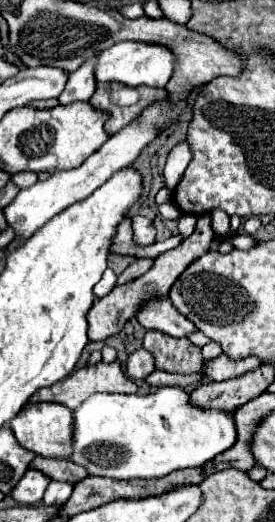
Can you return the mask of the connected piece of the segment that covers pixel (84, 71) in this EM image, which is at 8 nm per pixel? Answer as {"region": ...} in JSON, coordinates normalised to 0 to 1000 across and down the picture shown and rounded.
{"region":[[[356,107],[320,111],[276,138],[255,142],[247,161],[233,169],[233,176],[211,184],[218,199],[262,199],[284,192],[327,192],[342,169],[349,169],[349,146],[342,146],[342,130],[349,130],[349,115]]]}

